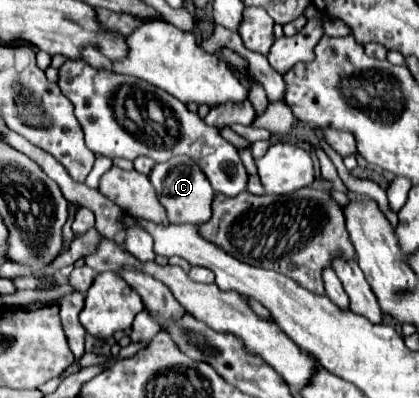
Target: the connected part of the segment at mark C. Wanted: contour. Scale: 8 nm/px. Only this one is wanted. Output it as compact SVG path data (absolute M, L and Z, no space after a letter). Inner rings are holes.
M174 156L174 160L168 160L164 164L156 164L150 172L150 182L156 190L156 196L160 204L168 212L170 224L204 224L212 216L212 200L214 190L210 188L210 182L200 172L200 168L188 158L188 156Z

